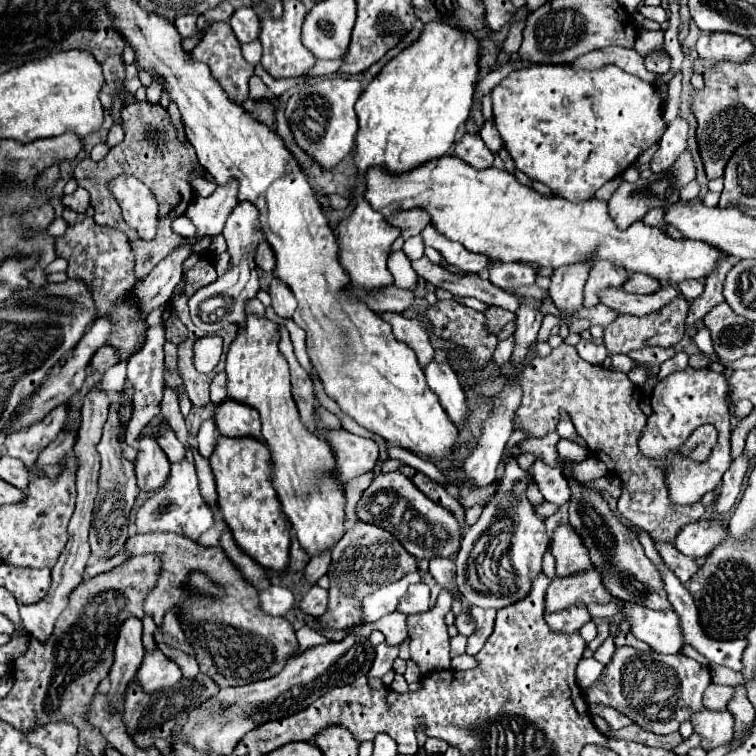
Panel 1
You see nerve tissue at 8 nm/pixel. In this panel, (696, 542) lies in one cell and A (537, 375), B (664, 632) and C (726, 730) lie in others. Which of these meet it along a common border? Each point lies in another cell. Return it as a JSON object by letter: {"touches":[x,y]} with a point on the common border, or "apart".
{"A":{"touches":[682,527]},"B":"apart","C":"apart"}

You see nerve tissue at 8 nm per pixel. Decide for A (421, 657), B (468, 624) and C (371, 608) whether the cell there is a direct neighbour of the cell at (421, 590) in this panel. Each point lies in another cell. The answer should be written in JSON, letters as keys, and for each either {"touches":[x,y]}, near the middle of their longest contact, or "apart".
{"A":{"touches":[418,613]},"B":"apart","C":{"touches":[405,593]}}

